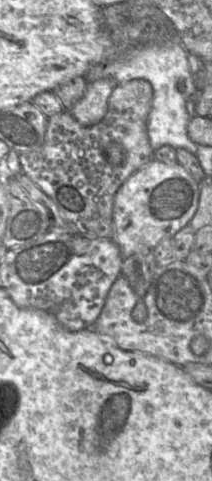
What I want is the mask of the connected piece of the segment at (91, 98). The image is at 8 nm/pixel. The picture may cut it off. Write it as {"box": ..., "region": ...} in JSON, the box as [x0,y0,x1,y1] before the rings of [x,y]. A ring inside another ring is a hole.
{"box":[66,78,116,126],"region":[[[112,78],[88,82],[83,97],[66,111],[83,126],[95,125],[106,115],[108,99],[116,86]]]}

